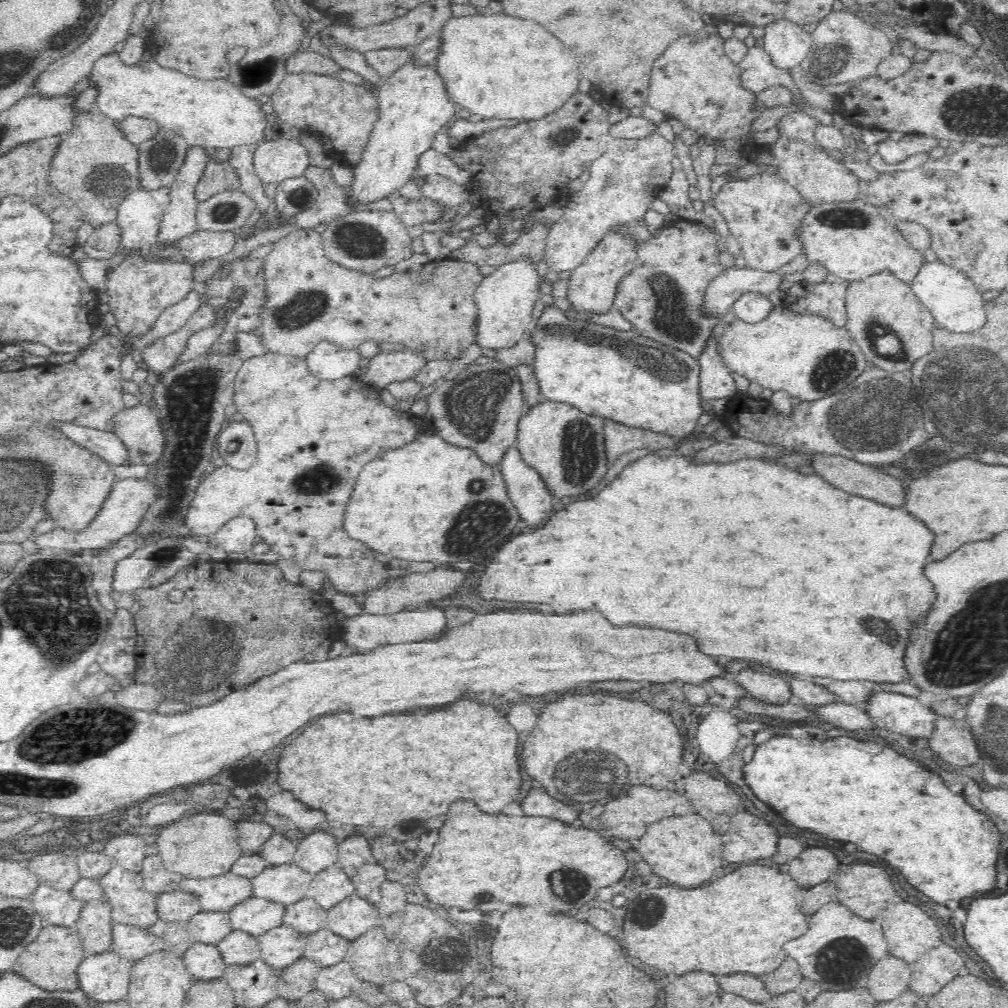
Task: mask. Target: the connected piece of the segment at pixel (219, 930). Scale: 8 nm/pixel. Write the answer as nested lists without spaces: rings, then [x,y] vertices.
[[[202,911],[188,922],[187,929],[197,941],[217,945],[222,937],[233,929],[227,911]]]

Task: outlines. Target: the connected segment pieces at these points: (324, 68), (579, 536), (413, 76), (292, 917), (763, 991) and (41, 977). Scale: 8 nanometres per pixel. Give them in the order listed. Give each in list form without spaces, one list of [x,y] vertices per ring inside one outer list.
[[[305,47],[291,55],[290,59],[284,63],[284,67],[287,73],[301,74],[307,71],[326,76],[336,76],[342,69],[332,58],[322,56]]]
[[[646,453],[646,456],[642,456],[642,458],[638,458],[638,460],[636,460],[636,462],[632,462],[632,464],[628,464],[628,466],[624,466],[624,468],[622,468],[622,470],[620,470],[620,472],[618,472],[618,476],[616,476],[616,478],[614,478],[614,480],[610,480],[610,482],[608,482],[608,484],[606,484],[606,486],[604,486],[604,488],[600,488],[600,490],[598,490],[598,492],[596,492],[596,494],[592,494],[592,496],[588,496],[588,498],[582,498],[582,500],[572,500],[572,502],[566,502],[566,506],[564,506],[564,508],[560,508],[560,510],[556,510],[556,512],[554,512],[554,514],[552,514],[552,516],[550,516],[550,518],[548,518],[548,520],[546,520],[546,522],[544,522],[544,526],[540,526],[540,528],[536,528],[536,530],[530,530],[530,532],[522,532],[522,534],[518,534],[518,536],[514,536],[514,538],[512,538],[512,540],[508,540],[508,542],[506,542],[506,544],[504,544],[504,546],[500,546],[500,548],[498,548],[498,550],[496,550],[496,552],[494,552],[494,555],[493,555],[493,556],[492,556],[492,560],[490,560],[490,562],[486,562],[486,566],[484,566],[484,572],[483,572],[483,573],[482,573],[482,575],[481,575],[481,576],[480,576],[480,578],[478,578],[478,588],[477,588],[477,589],[478,589],[478,590],[480,590],[480,596],[481,596],[481,598],[482,598],[482,599],[483,599],[483,600],[484,600],[484,602],[486,602],[486,600],[490,600],[490,604],[492,604],[492,602],[494,602],[494,600],[510,600],[510,602],[532,602],[532,604],[550,604],[550,606],[552,606],[552,608],[554,608],[554,610],[556,610],[556,612],[558,612],[558,614],[566,614],[566,612],[568,612],[568,610],[580,610],[580,608],[596,608],[596,610],[600,610],[600,612],[602,612],[602,614],[604,614],[604,616],[606,616],[606,618],[608,618],[608,620],[610,620],[610,622],[612,622],[612,624],[630,624],[630,622],[634,622],[634,624],[648,624],[648,626],[656,626],[656,628],[666,628],[666,630],[676,630],[676,632],[686,632],[686,634],[690,634],[690,636],[692,636],[692,638],[696,638],[696,642],[698,642],[698,646],[700,646],[700,650],[702,650],[702,652],[706,652],[706,654],[712,654],[712,656],[728,656],[728,658],[748,658],[748,661],[749,661],[749,662],[750,662],[750,660],[758,660],[758,662],[762,662],[762,664],[766,664],[766,666],[770,666],[770,668],[776,668],[776,670],[784,670],[784,672],[794,672],[794,674],[806,674],[806,676],[799,676],[799,677],[805,677],[805,678],[807,678],[807,679],[808,679],[808,676],[824,676],[824,678],[836,678],[836,680],[862,680],[862,682],[864,682],[864,680],[878,680],[878,682],[882,682],[882,680],[884,680],[884,682],[894,682],[894,684],[896,684],[896,683],[900,683],[900,682],[903,682],[903,681],[904,681],[904,682],[906,682],[906,683],[908,683],[908,680],[906,680],[906,678],[904,678],[904,672],[905,672],[905,670],[902,670],[902,668],[903,668],[903,665],[902,665],[902,662],[900,662],[900,658],[902,658],[902,652],[904,652],[904,644],[906,644],[906,624],[908,624],[908,618],[914,618],[914,616],[916,616],[916,614],[918,614],[918,612],[922,612],[922,610],[926,610],[926,608],[928,608],[928,606],[930,606],[930,602],[932,602],[932,600],[934,600],[934,590],[932,590],[932,588],[930,588],[930,582],[928,582],[928,580],[926,580],[926,578],[924,578],[924,576],[922,576],[922,566],[924,566],[924,564],[926,564],[926,556],[928,556],[928,550],[930,550],[930,544],[932,544],[932,532],[930,532],[930,530],[928,530],[928,528],[926,528],[926,526],[924,526],[924,524],[922,524],[922,522],[920,522],[920,520],[916,520],[916,518],[914,518],[914,516],[910,516],[910,514],[908,514],[908,512],[904,512],[904,510],[902,510],[902,508],[888,508],[888,506],[882,506],[882,504],[878,504],[878,502],[874,502],[874,500],[862,500],[862,498],[858,498],[858,496],[850,496],[850,494],[846,494],[846,492],[842,492],[842,490],[834,490],[834,488],[832,488],[832,486],[828,486],[828,484],[826,484],[826,482],[824,482],[824,480],[820,480],[820,478],[818,478],[818,476],[814,476],[814,474],[802,474],[802,472],[796,472],[796,470],[788,470],[788,468],[790,468],[790,466],[786,466],[786,465],[785,465],[785,464],[782,464],[782,462],[780,462],[780,463],[776,463],[776,464],[770,464],[770,461],[769,461],[769,460],[764,460],[764,459],[758,459],[758,458],[757,458],[757,457],[750,457],[750,458],[748,458],[748,459],[743,459],[743,460],[736,460],[736,461],[734,461],[734,462],[732,462],[732,464],[718,464],[718,462],[700,462],[700,464],[698,464],[698,462],[692,462],[692,460],[694,460],[694,455],[692,455],[692,456],[682,456],[682,454],[680,454],[680,456],[678,456],[678,454],[670,454],[670,456],[657,456],[657,455],[656,455],[656,454],[653,454],[653,453],[648,453],[648,454],[647,454],[647,453]]]
[[[406,63],[382,79],[375,96],[379,102],[378,120],[374,122],[370,134],[367,134],[360,162],[351,165],[351,182],[344,189],[346,205],[350,208],[366,207],[397,195],[398,190],[415,175],[420,155],[432,148],[436,133],[444,129],[445,124],[455,113],[454,104],[445,91],[444,83],[432,66]]]
[[[310,896],[285,905],[283,924],[305,934],[326,927],[327,911]]]
[[[736,972],[730,976],[718,976],[720,990],[734,994],[740,994],[747,1000],[757,1003],[764,1003],[772,999],[772,994],[764,986],[760,976],[746,974],[746,972]]]
[[[52,926],[50,930],[42,932],[34,942],[30,942],[22,954],[14,961],[14,972],[20,972],[26,976],[32,984],[38,984],[40,988],[50,990],[74,990],[78,988],[76,980],[76,967],[85,957],[86,952],[82,949],[82,943],[77,932],[70,928]]]

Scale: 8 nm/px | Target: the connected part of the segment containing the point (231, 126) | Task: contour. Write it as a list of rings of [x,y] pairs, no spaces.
[[[118,50],[99,56],[92,65],[88,86],[96,90],[93,110],[115,122],[130,116],[157,122],[161,128],[171,129],[186,139],[189,146],[230,148],[236,145],[258,144],[264,139],[268,125],[264,106],[257,99],[248,98],[226,78],[206,81],[189,77],[162,66],[154,59],[126,64]]]

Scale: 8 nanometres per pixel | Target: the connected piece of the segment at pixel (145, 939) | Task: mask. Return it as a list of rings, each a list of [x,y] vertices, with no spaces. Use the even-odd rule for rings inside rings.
[[[113,923],[111,937],[110,950],[132,961],[160,951],[164,944],[162,937],[150,933],[148,928],[138,928],[128,924],[124,926],[124,924]]]

